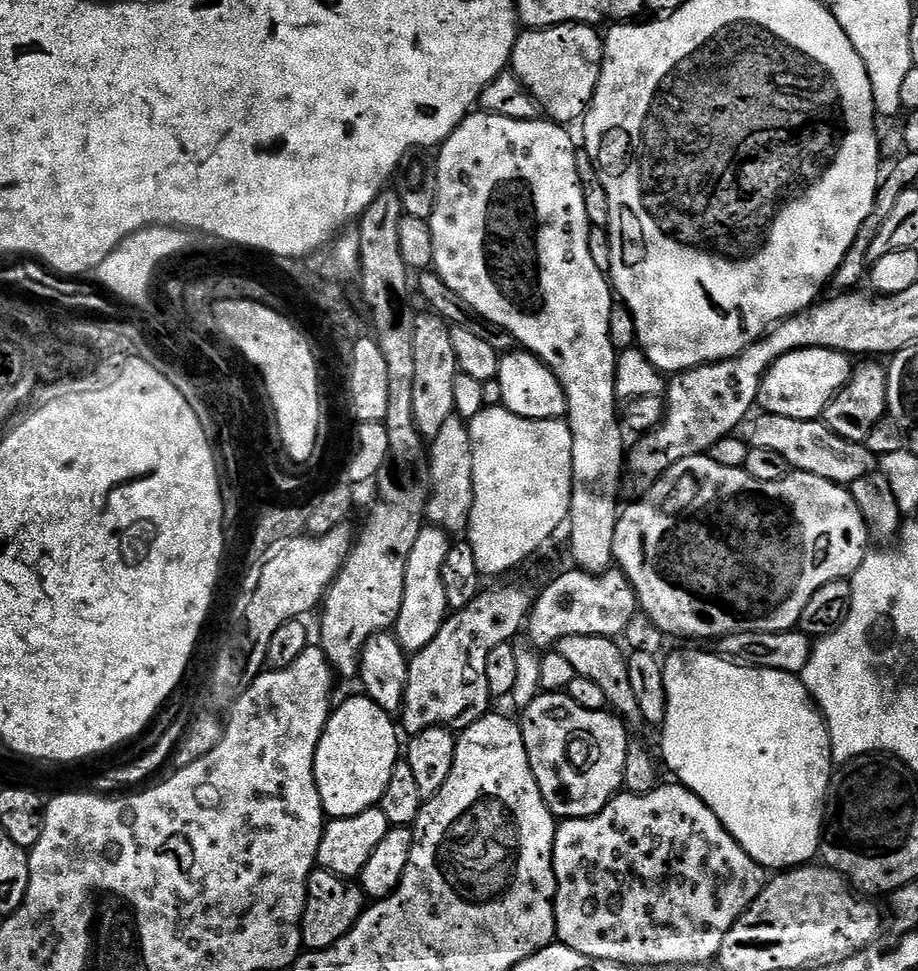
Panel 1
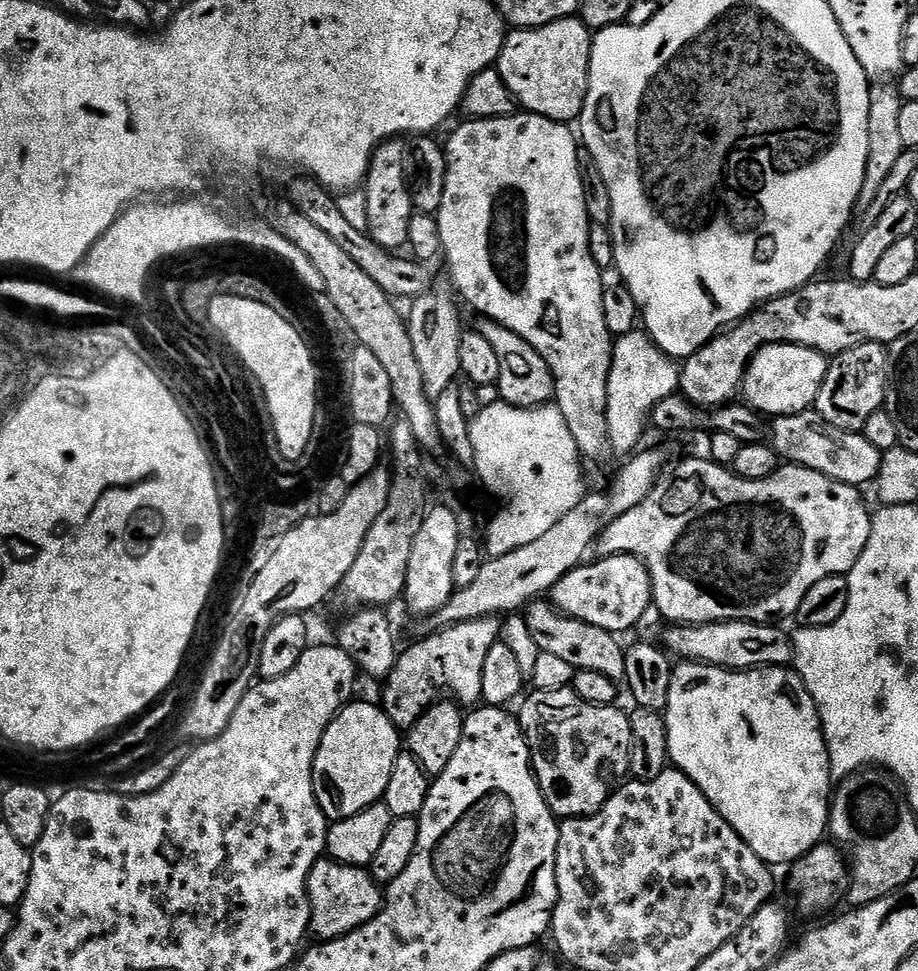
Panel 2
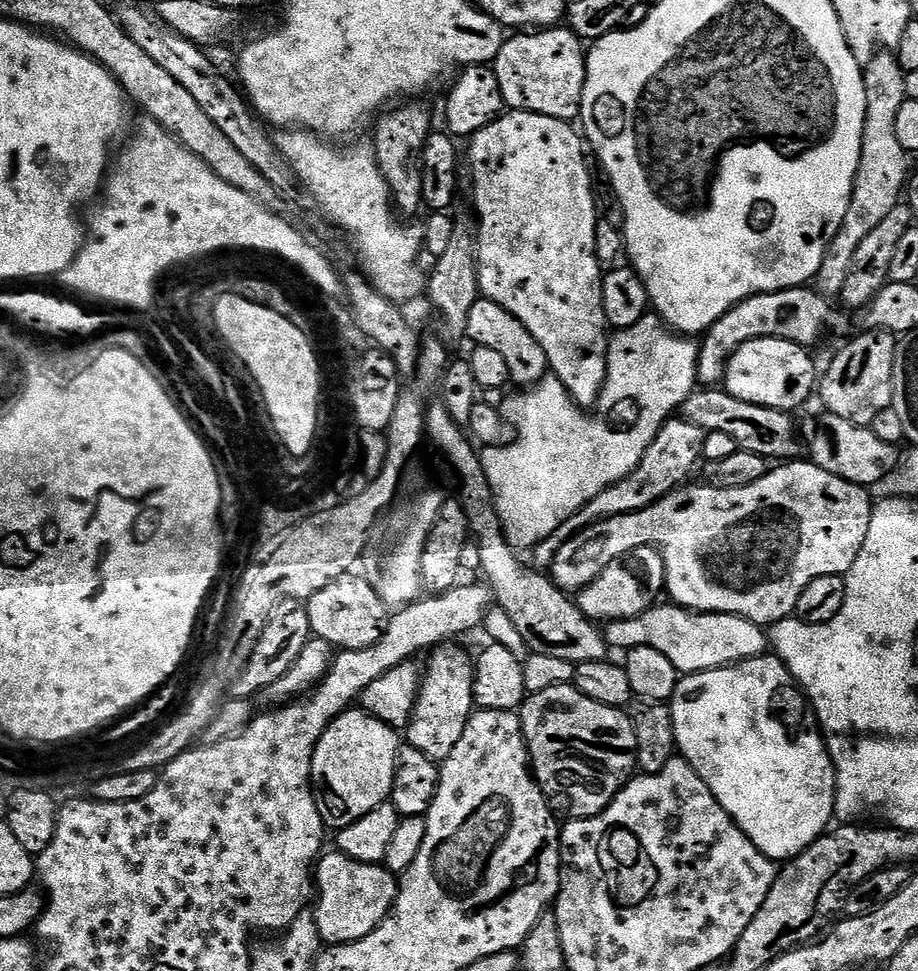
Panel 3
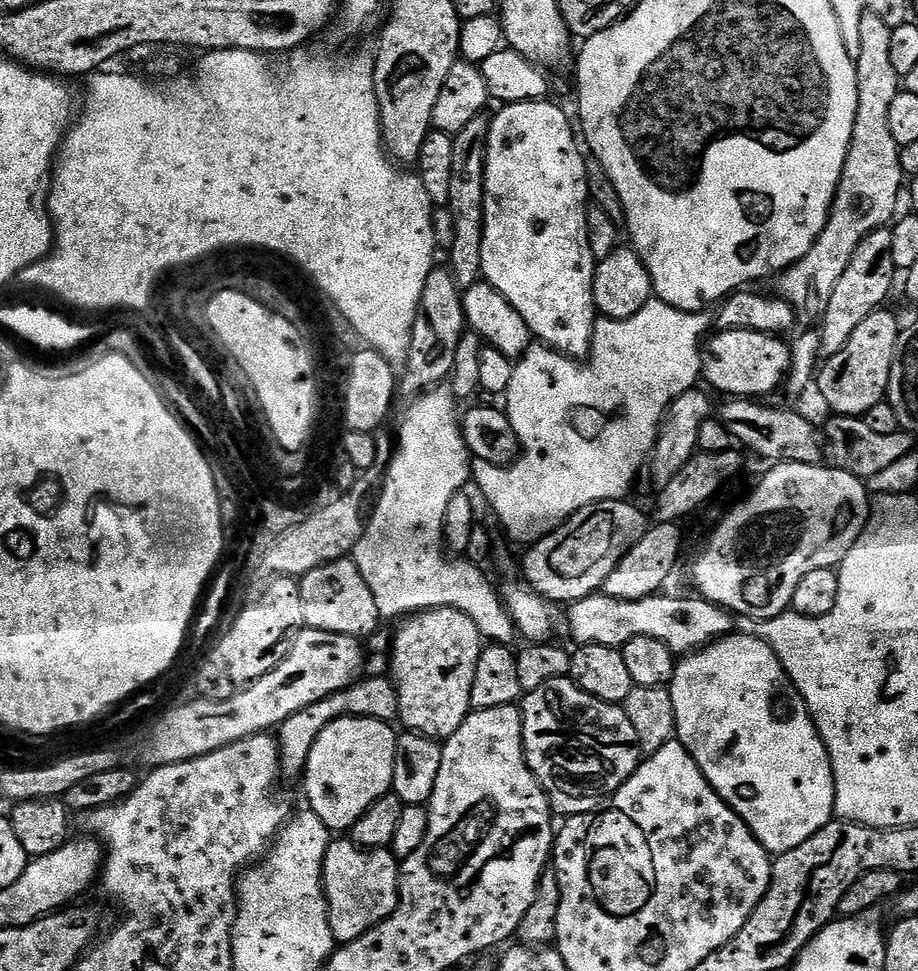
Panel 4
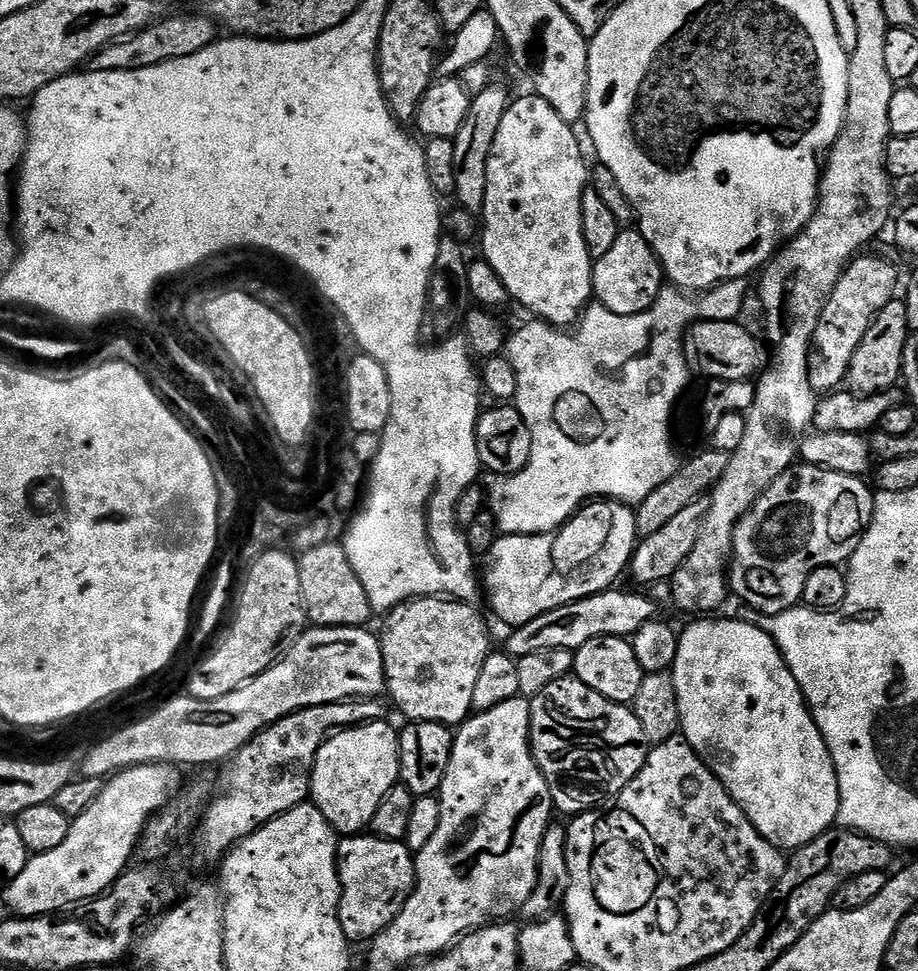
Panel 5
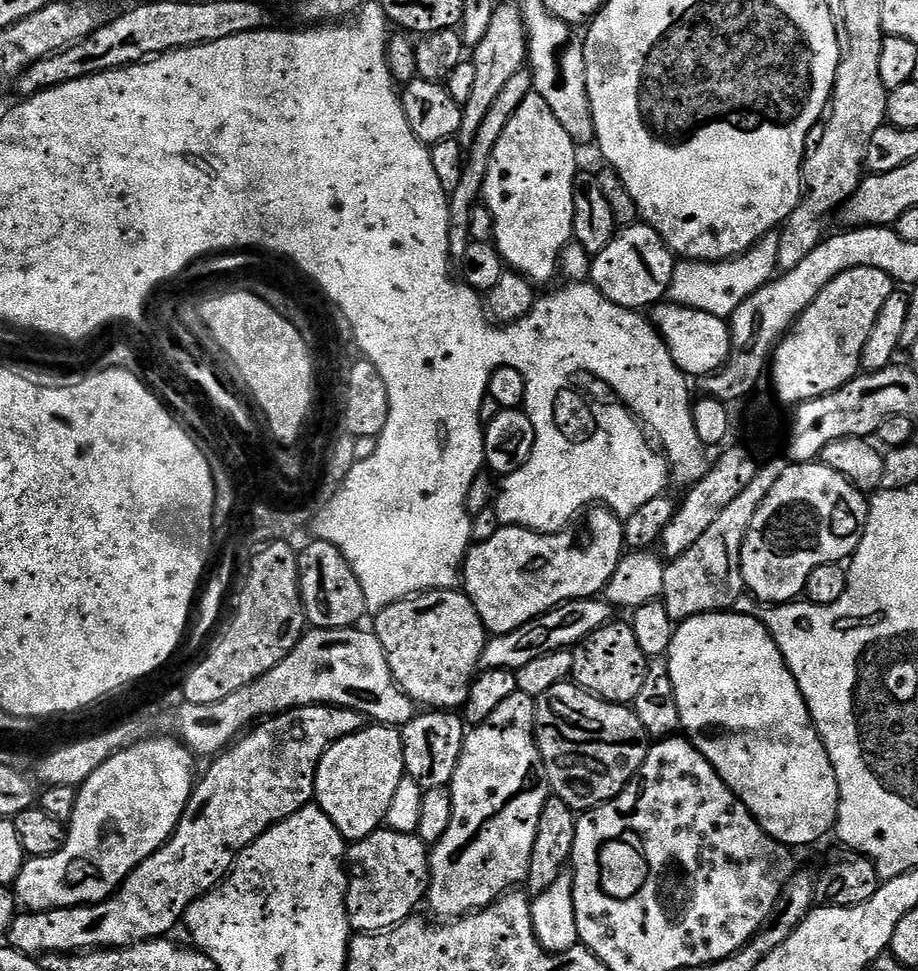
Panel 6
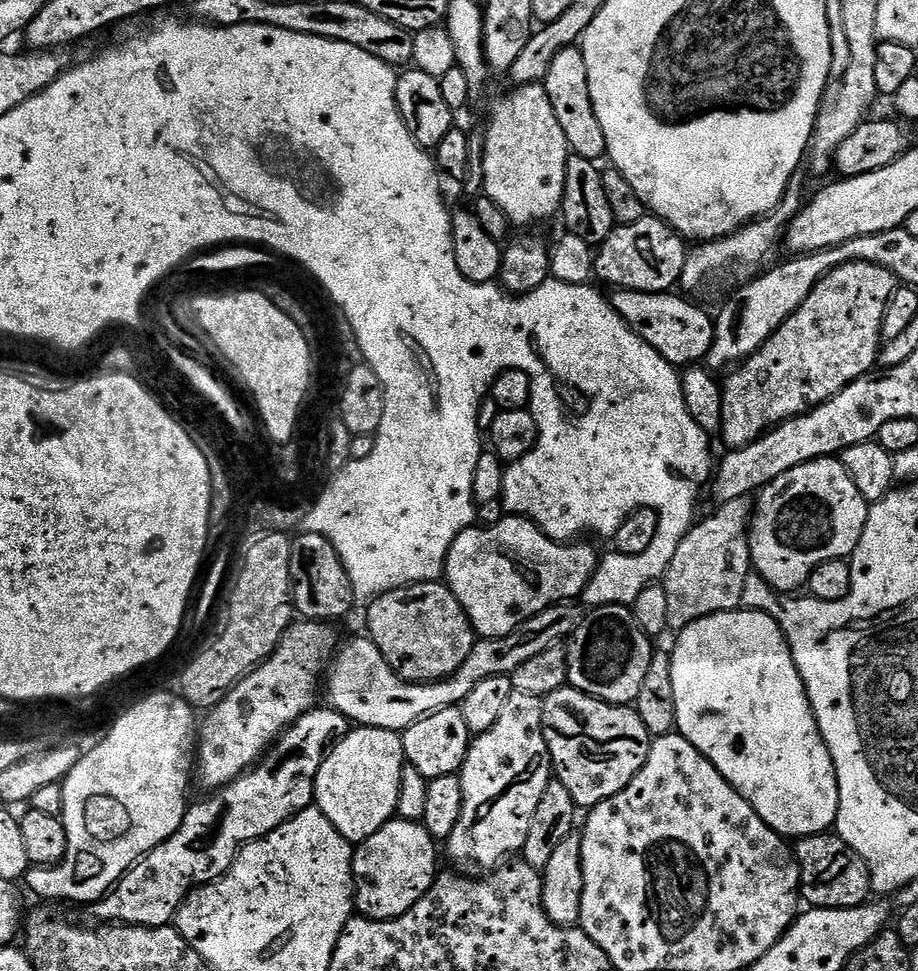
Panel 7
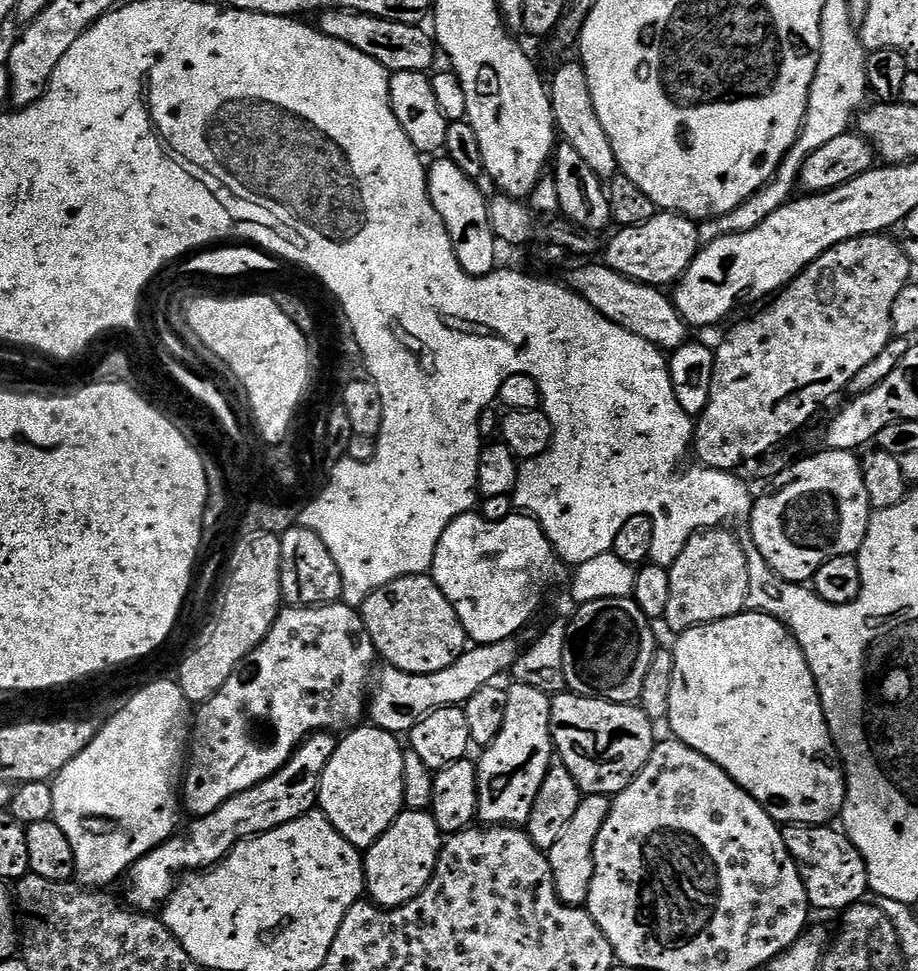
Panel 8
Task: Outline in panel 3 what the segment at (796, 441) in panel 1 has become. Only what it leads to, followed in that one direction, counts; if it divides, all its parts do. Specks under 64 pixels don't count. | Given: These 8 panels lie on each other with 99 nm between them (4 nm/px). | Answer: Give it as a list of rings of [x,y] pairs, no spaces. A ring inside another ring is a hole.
[[[820,414],[817,420],[802,424],[802,444],[811,463],[846,482],[861,486],[870,486],[878,482],[878,478],[886,478],[886,474],[894,470],[901,458],[897,445],[882,442],[882,438],[878,438],[871,427],[863,428],[854,422],[846,422],[846,418],[827,414]]]

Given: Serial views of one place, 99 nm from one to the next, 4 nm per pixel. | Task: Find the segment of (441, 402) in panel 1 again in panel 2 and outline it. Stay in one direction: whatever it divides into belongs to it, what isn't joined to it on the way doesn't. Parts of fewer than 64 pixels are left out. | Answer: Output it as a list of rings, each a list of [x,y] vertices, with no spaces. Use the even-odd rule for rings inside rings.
[[[440,286],[433,287],[431,292],[417,296],[411,301],[409,308],[412,309],[406,312],[410,342],[414,342],[414,358],[418,358],[418,366],[422,369],[426,394],[433,398],[442,394],[442,390],[453,387],[457,383],[456,376],[458,380],[461,375],[458,346],[462,346],[466,328],[465,325],[460,325],[461,305],[457,297],[449,292]]]

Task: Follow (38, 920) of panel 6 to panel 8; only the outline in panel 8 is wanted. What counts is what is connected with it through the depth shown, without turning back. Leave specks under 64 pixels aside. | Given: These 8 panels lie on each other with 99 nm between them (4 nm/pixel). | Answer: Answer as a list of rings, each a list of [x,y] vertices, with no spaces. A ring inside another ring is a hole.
[[[312,733],[297,746],[296,753],[273,776],[222,802],[218,810],[193,819],[185,836],[173,835],[152,852],[146,853],[127,873],[127,903],[138,912],[159,913],[176,889],[178,878],[214,868],[228,857],[230,850],[240,840],[261,836],[263,832],[286,826],[286,822],[294,822],[294,818],[302,818],[307,812],[313,811],[320,799],[320,779],[330,758],[334,758],[337,743],[333,733]]]

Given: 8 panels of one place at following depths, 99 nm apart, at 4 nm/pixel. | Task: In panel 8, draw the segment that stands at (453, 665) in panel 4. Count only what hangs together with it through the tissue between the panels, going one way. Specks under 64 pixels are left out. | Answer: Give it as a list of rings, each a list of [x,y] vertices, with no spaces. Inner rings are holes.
[[[431,575],[403,576],[370,594],[360,605],[359,614],[364,619],[366,630],[376,647],[376,655],[389,668],[397,668],[410,674],[434,674],[438,670],[446,670],[464,651],[466,637],[462,622],[458,622],[458,614],[454,606],[438,590]]]

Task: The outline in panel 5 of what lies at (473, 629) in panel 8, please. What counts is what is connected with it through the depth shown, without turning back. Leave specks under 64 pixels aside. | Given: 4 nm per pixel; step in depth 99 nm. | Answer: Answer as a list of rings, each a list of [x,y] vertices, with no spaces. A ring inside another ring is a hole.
[[[607,498],[588,502],[555,530],[544,530],[535,536],[501,535],[487,556],[482,560],[482,592],[488,596],[492,612],[512,628],[521,628],[526,622],[538,618],[544,612],[582,598],[597,596],[599,592],[609,591],[620,575],[632,563],[634,545],[637,543],[636,513],[629,505]]]

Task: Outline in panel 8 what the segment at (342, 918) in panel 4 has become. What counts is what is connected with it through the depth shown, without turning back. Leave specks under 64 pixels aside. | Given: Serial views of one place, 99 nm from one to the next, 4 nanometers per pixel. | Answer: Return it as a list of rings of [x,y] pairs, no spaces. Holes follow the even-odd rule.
[[[401,811],[396,821],[363,853],[367,899],[378,908],[397,908],[418,898],[436,873],[444,841],[431,811]]]

